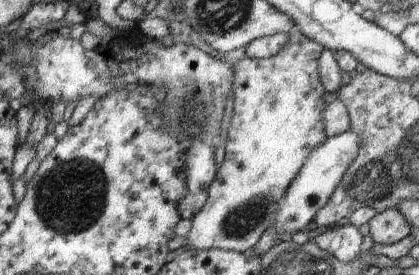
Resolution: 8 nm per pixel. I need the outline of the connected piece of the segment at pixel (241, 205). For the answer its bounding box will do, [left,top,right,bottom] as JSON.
[186,27,327,252]

